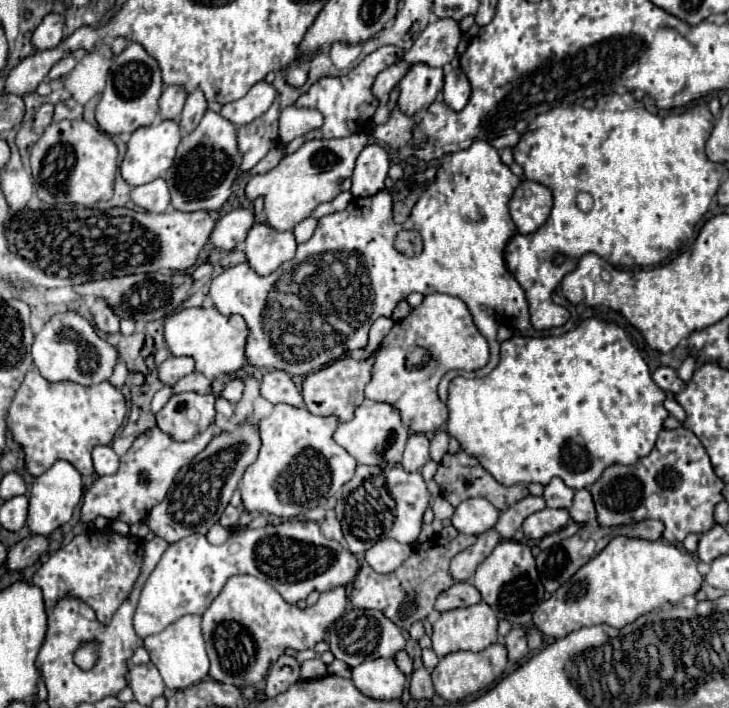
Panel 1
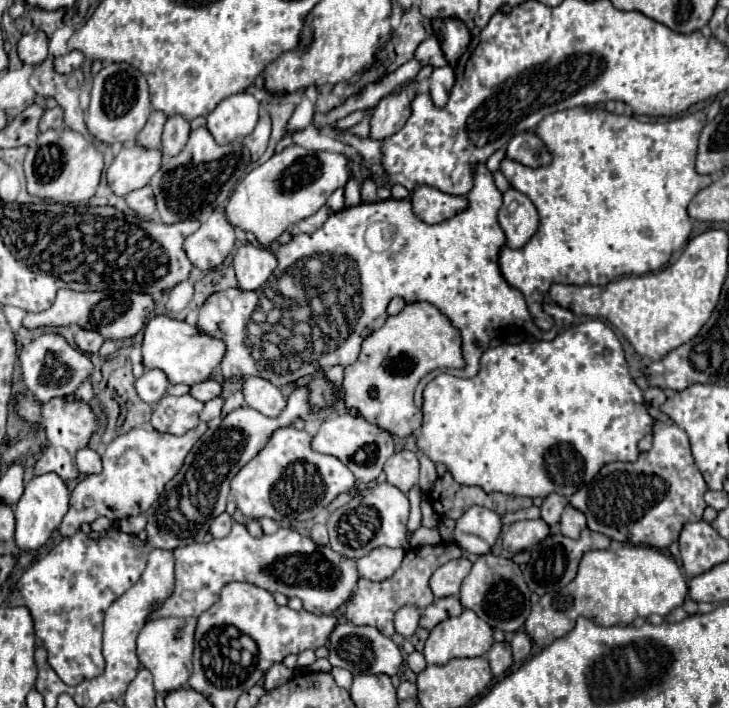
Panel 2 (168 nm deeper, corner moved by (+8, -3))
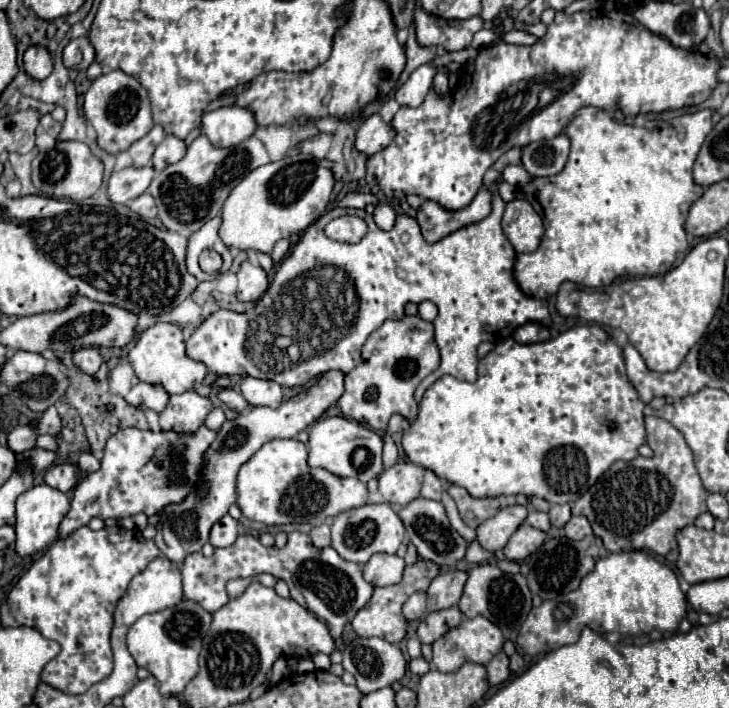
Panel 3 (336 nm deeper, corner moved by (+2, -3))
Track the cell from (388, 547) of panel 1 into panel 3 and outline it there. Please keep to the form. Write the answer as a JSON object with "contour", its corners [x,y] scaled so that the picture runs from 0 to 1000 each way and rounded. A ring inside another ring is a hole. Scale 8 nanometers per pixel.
{"contour":[[[513,781],[508,792],[499,798],[499,818],[508,826],[516,829],[529,829],[540,826],[549,821],[554,809],[554,790],[546,784],[532,784],[532,781]]]}

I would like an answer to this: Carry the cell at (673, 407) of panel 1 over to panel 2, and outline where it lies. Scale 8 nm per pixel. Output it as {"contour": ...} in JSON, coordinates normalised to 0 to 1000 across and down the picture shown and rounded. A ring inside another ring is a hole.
{"contour":[[[897,595],[894,600],[894,634],[889,640],[878,640],[870,654],[834,654],[823,662],[823,668],[804,688],[793,691],[782,702],[782,713],[798,722],[807,733],[807,747],[831,756],[834,761],[864,767],[864,770],[886,770],[897,775],[914,775],[919,767],[930,764],[933,747],[944,736],[960,736],[966,710],[968,682],[955,662],[955,654],[947,640],[947,626],[941,612],[927,600],[914,600],[908,595]]]}

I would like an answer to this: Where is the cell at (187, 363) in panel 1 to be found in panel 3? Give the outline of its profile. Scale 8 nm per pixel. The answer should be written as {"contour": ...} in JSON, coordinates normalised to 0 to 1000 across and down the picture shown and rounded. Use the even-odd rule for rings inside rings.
{"contour":[[[189,541],[178,549],[178,555],[170,561],[178,572],[195,572],[195,575],[206,575],[211,581],[222,581],[230,569],[230,555],[225,552],[222,544],[203,544],[203,541]]]}

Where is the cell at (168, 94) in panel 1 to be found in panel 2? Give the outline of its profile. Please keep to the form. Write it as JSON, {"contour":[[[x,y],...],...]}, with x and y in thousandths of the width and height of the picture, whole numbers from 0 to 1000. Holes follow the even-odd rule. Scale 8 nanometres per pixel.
{"contour":[[[209,157],[200,179],[189,191],[189,205],[198,210],[214,210],[219,208],[219,194],[222,194],[222,179],[228,174],[228,162]]]}

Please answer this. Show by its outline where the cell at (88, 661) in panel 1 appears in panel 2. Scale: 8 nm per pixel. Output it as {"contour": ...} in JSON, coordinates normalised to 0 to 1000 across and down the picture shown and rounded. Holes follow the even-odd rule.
{"contour":[[[148,747],[140,753],[102,753],[99,758],[85,761],[60,790],[47,795],[33,812],[25,818],[22,829],[14,838],[14,857],[36,857],[44,869],[49,900],[55,911],[66,922],[66,939],[77,948],[77,953],[91,968],[107,968],[118,959],[134,956],[143,951],[143,928],[140,928],[140,874],[143,863],[151,857],[151,849],[162,846],[189,815],[195,812],[203,784],[209,773],[192,764],[187,756],[167,753],[165,747]]]}

